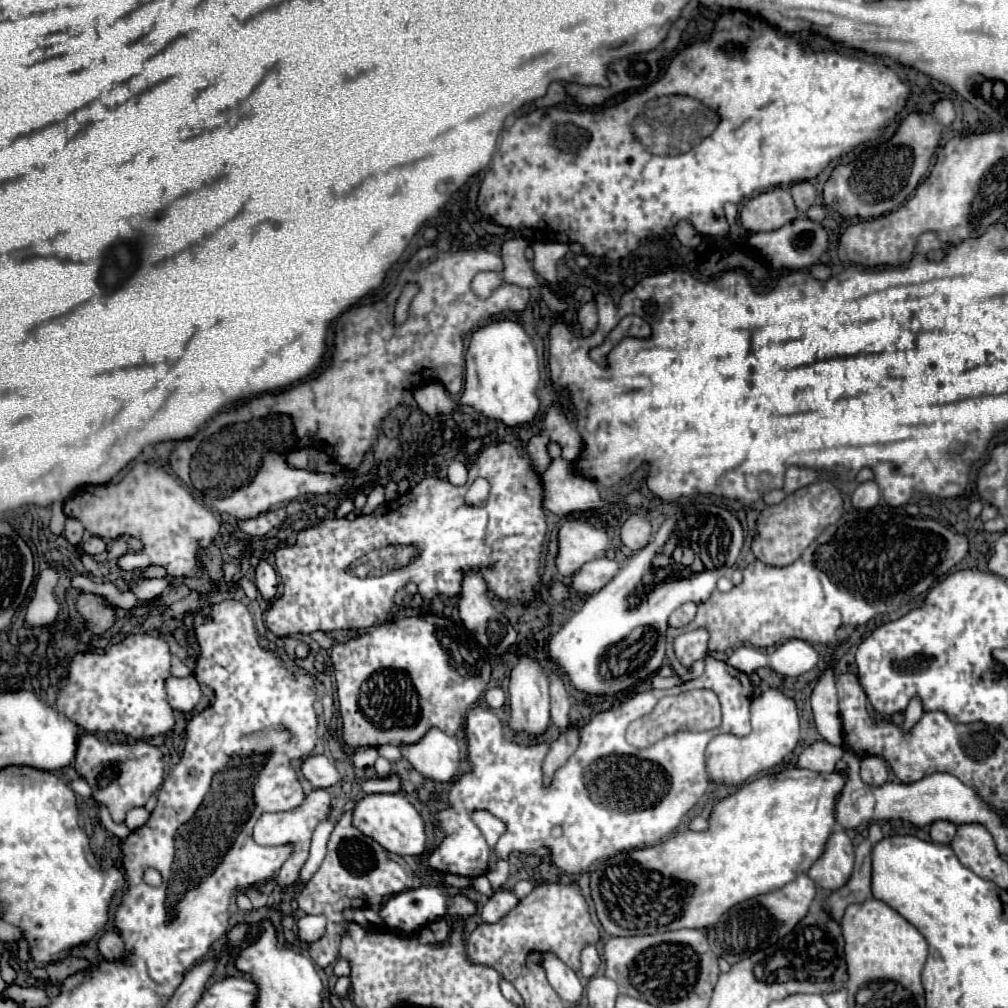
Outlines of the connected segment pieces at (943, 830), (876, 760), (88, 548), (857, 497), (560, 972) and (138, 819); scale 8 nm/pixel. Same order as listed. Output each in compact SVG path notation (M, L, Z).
M937 820L931 824L931 838L933 838L933 842L949 844L955 836L955 830L957 830L955 824L951 824L947 820Z
M867 756L861 760L861 778L867 784L883 784L887 780L887 766L881 756Z
M91 536L91 538L87 538L87 540L83 542L83 550L85 550L89 556L95 556L95 554L105 552L107 546L105 546L105 540L103 540L103 538L99 538L99 536Z
M869 480L869 482L861 482L855 488L855 492L851 494L851 502L859 510L869 510L879 502L879 496L881 496L879 486L873 480Z
M547 952L543 956L543 968L545 968L549 984L563 1000L567 1000L567 1002L581 1000L581 992L583 992L581 980L567 964L563 964L563 960L559 960L553 952Z
M133 808L133 810L127 812L125 824L127 824L131 830L135 830L135 828L143 826L143 824L147 822L147 818L149 818L149 812L147 812L145 808Z

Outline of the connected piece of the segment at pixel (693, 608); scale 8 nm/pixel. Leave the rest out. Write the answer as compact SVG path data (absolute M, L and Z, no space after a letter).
M687 602L687 604L679 606L679 608L669 616L669 626L673 626L673 628L683 628L685 624L689 624L689 622L693 620L695 612L697 612L697 604L693 604L693 602Z

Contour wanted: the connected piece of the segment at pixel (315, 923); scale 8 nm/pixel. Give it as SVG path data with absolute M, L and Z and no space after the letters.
M323 914L299 918L299 922L297 922L297 926L299 926L299 940L303 940L303 942L319 940L323 936L323 932L325 932L325 922L327 922L327 918Z

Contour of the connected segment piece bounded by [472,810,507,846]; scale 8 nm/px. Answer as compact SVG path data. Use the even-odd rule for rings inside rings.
M477 810L473 812L472 820L479 826L479 830L483 832L483 836L485 836L489 846L495 846L497 840L499 840L499 836L501 836L501 832L503 832L503 834L507 832L505 822L501 822L499 818L495 818L495 816L489 814L488 811Z

